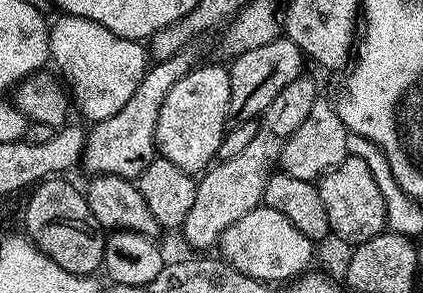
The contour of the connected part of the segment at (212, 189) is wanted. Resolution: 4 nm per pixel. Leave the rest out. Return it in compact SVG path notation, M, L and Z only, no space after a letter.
M302 74L295 78L284 90L275 97L275 102L267 106L267 110L259 117L259 125L255 138L235 158L227 158L214 163L197 180L195 190L195 203L183 225L185 240L193 248L209 248L220 241L221 235L243 214L255 210L265 199L265 187L270 176L278 167L281 151L291 134L303 126L307 114L311 114L311 106L319 98L317 84L308 74Z

